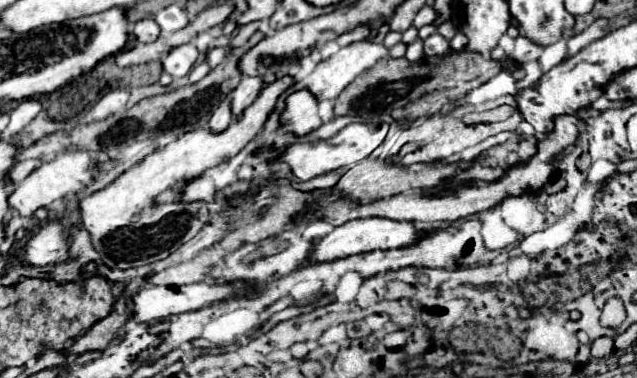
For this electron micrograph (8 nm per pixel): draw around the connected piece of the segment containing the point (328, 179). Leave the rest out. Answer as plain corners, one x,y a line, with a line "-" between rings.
327,172
327,174
315,176
315,178
313,178
313,180
309,180
309,182
299,182
299,184
297,184
297,188
299,188
299,190
305,190
305,192
315,190
315,188
333,188
333,186
337,184
339,176
341,176
339,172

